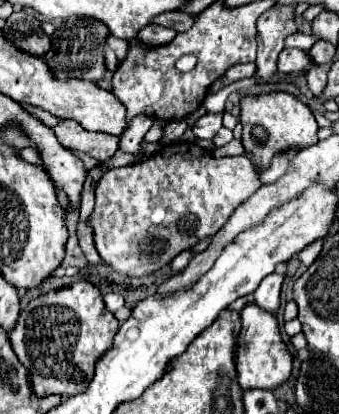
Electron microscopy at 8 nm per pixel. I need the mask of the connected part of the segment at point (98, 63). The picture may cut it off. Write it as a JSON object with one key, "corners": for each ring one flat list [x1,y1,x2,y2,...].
{"corners":[[71,17,65,23,61,23,57,27,55,35,51,37,51,51,45,55,45,61,55,71,57,77,59,75,61,77,79,77,79,79,89,79,89,81,97,83,105,71,103,49,105,49,107,35,109,35,109,29,103,23]]}

